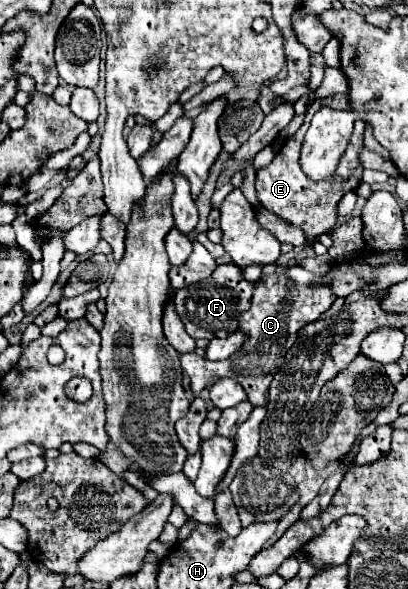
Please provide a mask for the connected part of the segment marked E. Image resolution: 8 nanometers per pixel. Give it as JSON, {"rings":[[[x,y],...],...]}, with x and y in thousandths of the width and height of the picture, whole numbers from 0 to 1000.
{"rings":[[[775,168],[752,182],[748,192],[748,209],[738,212],[738,219],[728,219],[728,226],[718,233],[703,233],[684,256],[674,260],[669,273],[650,284],[630,290],[630,311],[625,311],[625,324],[630,324],[630,338],[635,345],[674,362],[679,368],[689,368],[699,379],[723,382],[733,389],[743,389],[748,402],[752,402],[752,416],[762,416],[772,409],[772,402],[782,402],[787,396],[806,396],[821,379],[826,379],[826,345],[850,324],[875,321],[875,314],[885,311],[885,297],[890,297],[890,277],[880,270],[885,253],[890,250],[890,228],[895,226],[895,209],[885,202],[870,205],[870,219],[860,229],[860,243],[853,244],[850,256],[831,277],[831,290],[821,294],[821,301],[811,307],[792,307],[792,311],[767,311],[762,304],[748,301],[748,294],[733,284],[733,256],[738,256],[738,239],[743,229],[757,216],[767,195],[784,185],[792,173]]]}

